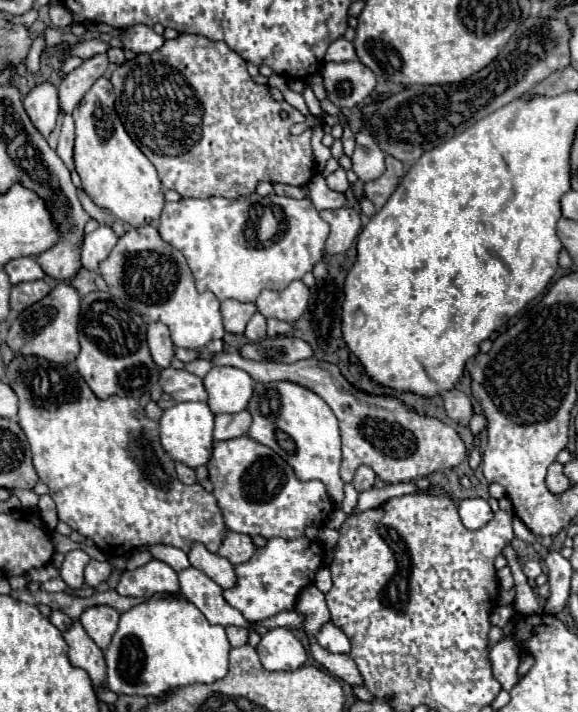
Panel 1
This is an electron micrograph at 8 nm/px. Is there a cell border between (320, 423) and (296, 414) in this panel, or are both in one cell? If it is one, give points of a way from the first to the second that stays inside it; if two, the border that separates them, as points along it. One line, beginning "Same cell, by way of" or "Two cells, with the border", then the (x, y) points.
Same cell, by way of (312, 424)

